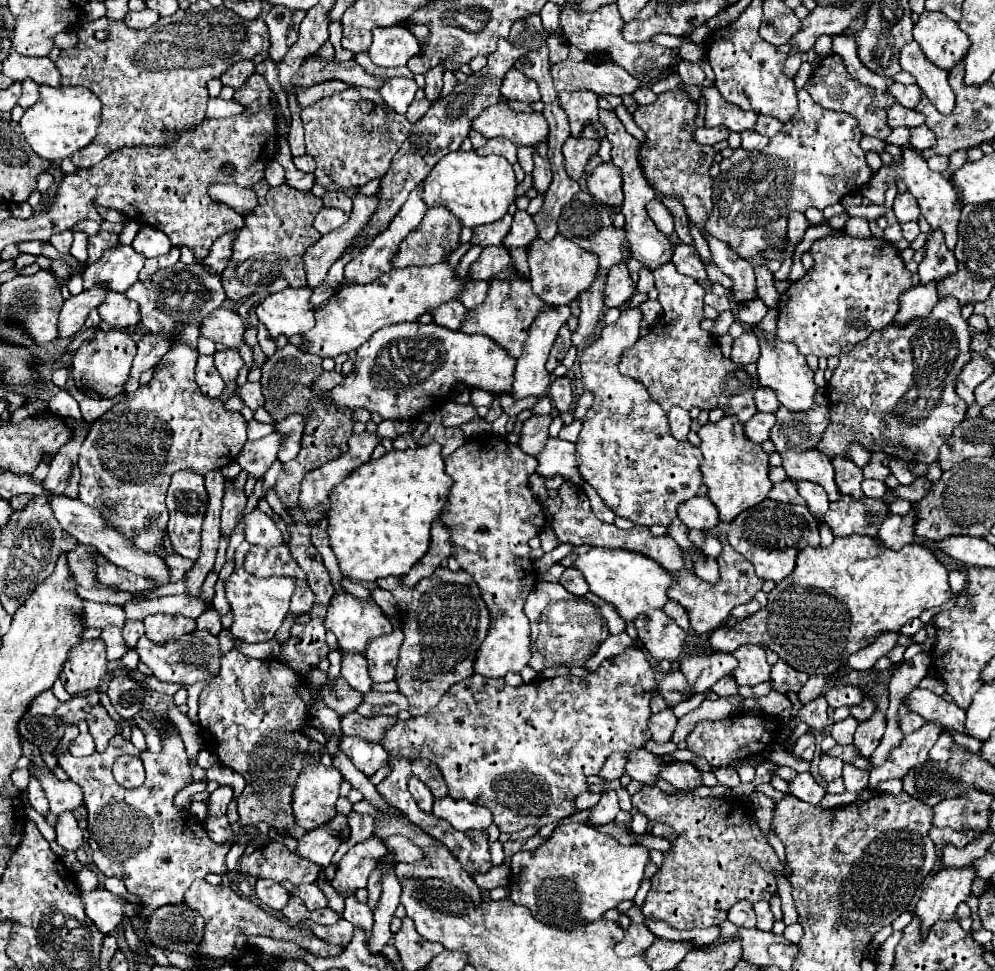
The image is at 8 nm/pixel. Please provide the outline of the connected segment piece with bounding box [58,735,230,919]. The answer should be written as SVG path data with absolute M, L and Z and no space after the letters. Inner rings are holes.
M116 735L104 753L92 753L88 757L72 757L70 753L64 753L58 763L84 791L92 863L106 877L122 879L128 893L142 897L142 919L162 905L182 903L192 881L204 879L210 873L222 875L228 871L224 857L230 845L216 845L190 811L178 811L172 805L174 795L192 781L188 755L180 735L164 737L160 753L138 751L122 735ZM118 755L134 755L142 759L146 767L146 781L142 787L130 791L114 781L112 765Z

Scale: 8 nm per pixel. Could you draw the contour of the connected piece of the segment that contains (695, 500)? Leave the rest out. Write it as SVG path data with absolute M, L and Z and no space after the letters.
M692 497L678 509L678 519L690 529L712 529L718 525L718 509L708 497Z

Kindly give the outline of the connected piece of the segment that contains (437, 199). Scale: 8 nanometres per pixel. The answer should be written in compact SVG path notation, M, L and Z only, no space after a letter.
M474 151L448 153L424 179L424 201L426 205L448 207L464 227L478 227L498 221L508 213L510 203L516 199L516 175L512 165L502 155L478 157Z

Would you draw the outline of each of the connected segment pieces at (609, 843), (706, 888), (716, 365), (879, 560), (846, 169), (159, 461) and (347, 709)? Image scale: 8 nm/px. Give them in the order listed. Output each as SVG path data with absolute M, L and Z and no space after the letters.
M586 823L560 825L552 835L532 851L522 851L512 857L512 875L510 875L510 899L516 905L524 905L544 925L558 929L584 929L588 923L602 919L608 909L624 899L634 899L640 883L644 881L646 865L650 863L650 851L644 845L620 845L612 835L600 833Z
M642 787L638 793L632 795L632 805L646 813L650 821L660 821L668 823L672 829L686 837L678 837L672 843L672 849L664 853L664 863L662 869L652 877L652 887L648 891L648 897L642 905L642 915L644 919L650 921L662 921L668 923L674 929L694 929L694 927L710 927L710 925L720 925L726 921L730 907L746 899L750 903L770 899L772 893L776 893L776 881L774 881L774 871L782 873L782 863L778 861L776 851L768 845L764 839L754 815L750 813L748 805L740 799L728 797L728 799L718 799L718 797L676 797L676 795L666 795L662 789L654 787Z
M672 261L660 265L652 273L656 279L662 317L654 327L650 327L646 337L640 337L634 347L622 353L620 373L640 381L662 409L672 409L674 405L684 409L690 409L692 405L698 405L700 409L714 409L720 405L726 413L742 417L742 421L750 419L758 411L754 405L754 393L760 387L756 365L736 365L720 353L716 343L710 345L710 333L700 329L706 293L702 285L692 277L680 275Z
M852 535L844 539L836 537L828 547L802 549L792 575L788 575L788 579L780 581L768 593L766 607L752 617L738 621L734 627L718 627L710 633L704 645L708 651L722 653L732 653L746 643L766 645L798 671L808 675L830 675L838 671L852 653L868 647L882 633L900 631L910 619L920 617L922 611L940 607L952 597L954 593L948 583L948 569L936 559L930 547L910 543L900 551L894 551L868 535Z
M806 89L798 91L798 101L800 109L796 117L784 123L780 135L772 137L762 151L746 151L738 147L732 157L720 163L720 173L714 179L714 207L706 221L706 231L720 241L726 241L740 257L748 261L752 257L760 257L766 247L772 247L772 241L768 239L770 233L774 233L782 241L786 239L790 211L806 211L808 207L816 207L822 211L828 205L840 203L844 195L858 191L874 175L874 171L866 163L866 153L860 147L862 133L858 129L858 121L852 115L820 107L818 103L814 103Z
M176 345L176 349L170 349L164 355L168 365L164 365L164 369L156 369L146 387L140 387L136 393L128 393L124 401L96 419L88 433L88 441L84 441L84 449L80 449L78 467L82 477L78 483L78 499L98 509L118 533L132 535L132 543L146 553L158 553L164 549L168 525L168 507L164 499L172 473L190 469L206 475L208 471L226 467L236 461L242 445L246 443L246 419L238 411L226 409L224 401L200 393L194 381L196 357L198 351L188 349L188 345Z
M236 639L234 649L222 657L220 681L216 681L216 685L206 685L200 693L200 727L208 741L214 737L218 759L246 779L246 787L238 797L238 821L242 825L266 821L278 835L286 837L288 829L296 825L292 811L294 783L310 759L314 763L322 759L322 743L304 733L310 723L310 709L324 701L344 717L364 703L364 695L352 689L344 677L312 691L312 687L282 661L244 655L240 651L242 643L242 639Z

